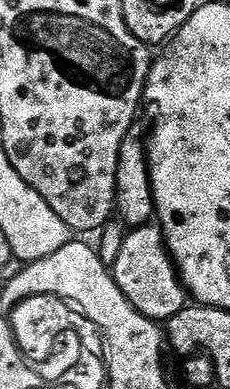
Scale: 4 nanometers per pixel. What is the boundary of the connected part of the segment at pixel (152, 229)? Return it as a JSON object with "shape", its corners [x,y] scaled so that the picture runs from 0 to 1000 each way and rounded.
{"shape":[[[652,571],[613,586],[583,586],[548,604],[535,643],[517,643],[517,663],[500,663],[483,692],[517,746],[535,746],[535,766],[604,797],[639,817],[713,828],[761,817],[778,797],[813,789],[813,753],[770,684],[735,656],[735,635],[717,630],[717,607],[678,573]]]}

